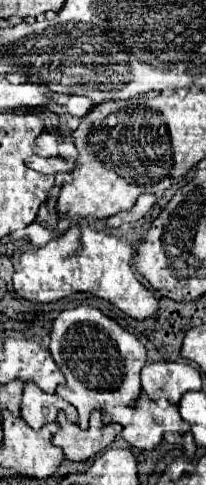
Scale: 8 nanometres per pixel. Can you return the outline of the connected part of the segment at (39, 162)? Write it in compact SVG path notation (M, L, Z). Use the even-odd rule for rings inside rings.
M28 156L24 160L24 164L36 172L42 172L42 174L58 174L58 172L70 172L72 166L62 160L62 158L42 158L42 156Z

